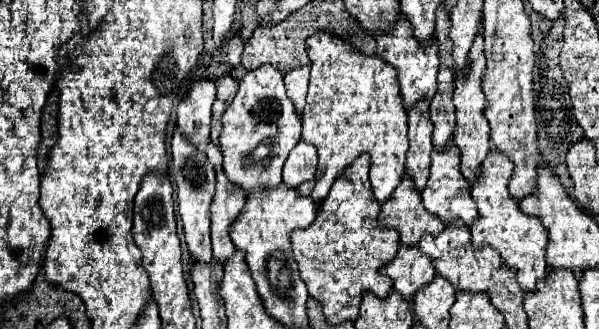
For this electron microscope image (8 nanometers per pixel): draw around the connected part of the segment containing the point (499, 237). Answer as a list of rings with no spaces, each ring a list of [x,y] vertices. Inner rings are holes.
[[[490,151],[486,161],[482,163],[482,171],[480,171],[480,179],[472,185],[472,199],[476,201],[478,207],[478,219],[472,223],[470,231],[472,231],[472,247],[480,249],[484,245],[494,247],[504,265],[508,269],[512,269],[512,273],[516,275],[516,281],[520,283],[520,287],[528,293],[528,291],[536,291],[538,281],[542,281],[546,277],[546,229],[544,225],[536,219],[536,217],[528,217],[520,211],[520,207],[516,205],[516,201],[512,199],[512,195],[508,193],[508,179],[512,175],[512,161],[508,157],[504,157],[498,151]]]

